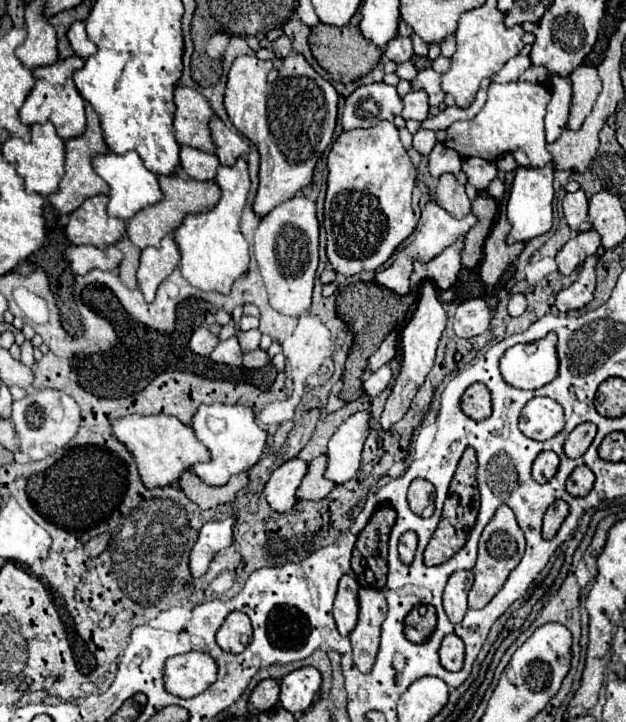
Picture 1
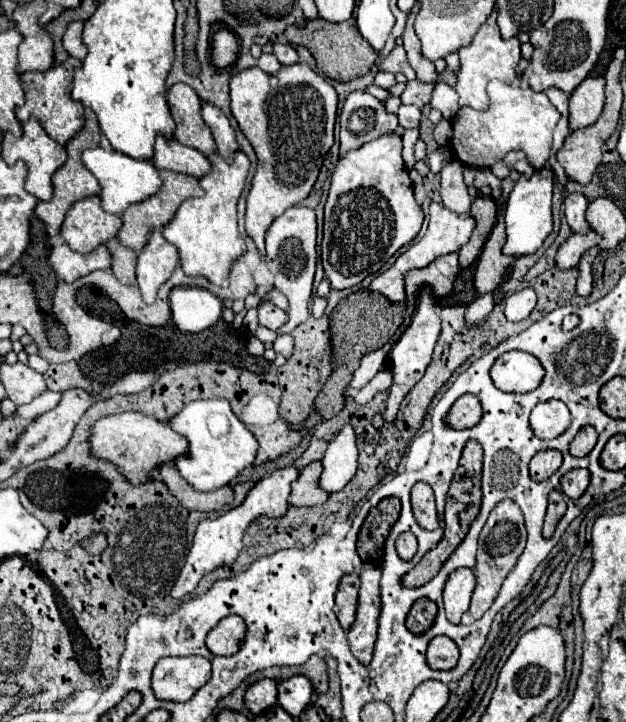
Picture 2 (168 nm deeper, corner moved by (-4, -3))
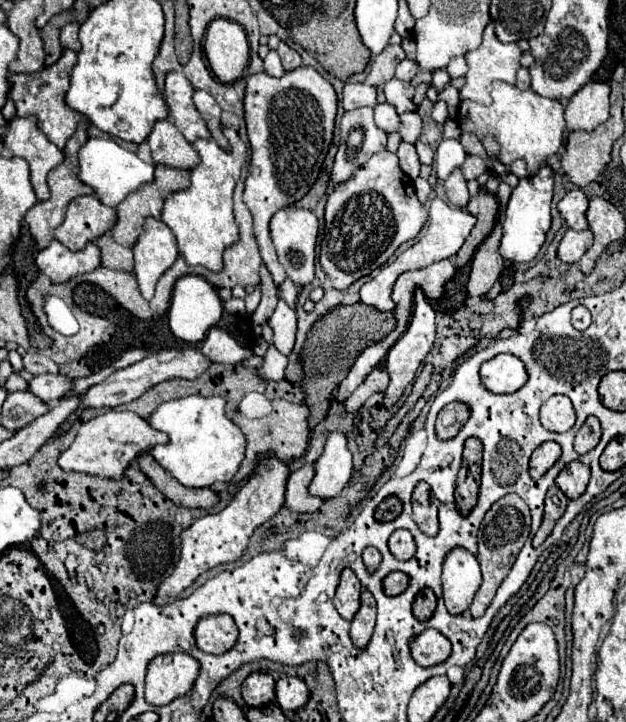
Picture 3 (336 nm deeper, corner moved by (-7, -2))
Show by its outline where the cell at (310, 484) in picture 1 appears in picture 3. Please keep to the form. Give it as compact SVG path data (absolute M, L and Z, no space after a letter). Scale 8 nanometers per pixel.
M304 465L298 471L290 473L286 485L286 507L294 513L312 513L322 505L320 497L308 493L308 487L314 479L316 471L312 465Z

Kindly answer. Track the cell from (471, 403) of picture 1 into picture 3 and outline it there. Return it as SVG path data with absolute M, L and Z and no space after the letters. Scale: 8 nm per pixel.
M454 401L450 405L446 405L440 413L438 413L438 419L436 419L436 435L440 439L452 439L458 435L460 427L468 421L468 405L466 403L460 403L460 401Z

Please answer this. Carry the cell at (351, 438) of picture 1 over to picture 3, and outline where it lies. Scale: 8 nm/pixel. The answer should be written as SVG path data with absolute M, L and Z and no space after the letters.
M330 433L320 459L314 463L316 475L310 483L310 493L320 499L340 495L352 477L352 453L344 433Z

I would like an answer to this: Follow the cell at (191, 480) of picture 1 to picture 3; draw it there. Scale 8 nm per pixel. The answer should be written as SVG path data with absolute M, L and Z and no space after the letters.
M150 453L140 455L138 465L140 465L142 473L156 485L156 489L160 489L176 505L210 509L220 501L212 489L190 489L190 487L184 487L182 483L178 483L176 479L172 479L172 475L168 475L168 471L164 471L164 467L160 467L160 463L156 463L156 459L152 459Z

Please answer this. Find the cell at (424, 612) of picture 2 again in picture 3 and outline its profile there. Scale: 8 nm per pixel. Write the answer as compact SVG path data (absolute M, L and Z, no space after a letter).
M424 589L424 591L420 591L420 593L416 595L414 605L412 605L412 613L414 613L414 617L420 619L420 621L426 621L426 619L432 617L434 609L436 609L436 597L434 597L432 589Z

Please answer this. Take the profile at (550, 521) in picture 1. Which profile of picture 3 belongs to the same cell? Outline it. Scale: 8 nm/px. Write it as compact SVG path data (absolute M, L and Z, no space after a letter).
M552 485L552 487L548 489L548 493L546 493L544 521L542 521L542 525L540 525L540 529L538 529L536 537L534 537L534 543L536 543L536 545L544 543L544 539L546 539L546 537L552 533L552 529L554 529L556 521L558 521L558 519L564 515L566 505L568 505L566 495L560 491L560 487L558 487L558 485Z

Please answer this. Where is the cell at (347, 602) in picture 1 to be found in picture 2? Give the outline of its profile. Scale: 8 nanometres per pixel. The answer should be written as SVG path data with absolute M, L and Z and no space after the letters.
M345 574L341 578L339 590L335 594L335 614L337 620L345 630L351 628L355 622L355 612L357 612L357 592L359 592L359 574Z

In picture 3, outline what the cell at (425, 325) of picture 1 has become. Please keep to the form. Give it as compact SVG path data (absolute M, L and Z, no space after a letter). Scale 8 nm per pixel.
M416 289L410 325L408 325L408 329L404 331L404 335L390 347L390 351L388 351L388 355L386 355L386 371L388 371L388 375L390 375L390 385L388 385L386 395L384 395L384 407L386 407L386 409L392 409L392 405L402 397L406 385L410 385L410 383L416 379L418 367L422 365L422 361L424 361L426 355L430 353L434 339L436 339L436 313L434 313L432 305L428 303L426 295L424 295L420 289Z

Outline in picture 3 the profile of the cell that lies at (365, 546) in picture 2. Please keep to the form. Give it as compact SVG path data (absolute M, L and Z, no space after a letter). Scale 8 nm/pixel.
M386 497L376 509L376 521L390 521L402 513L402 501L398 497Z

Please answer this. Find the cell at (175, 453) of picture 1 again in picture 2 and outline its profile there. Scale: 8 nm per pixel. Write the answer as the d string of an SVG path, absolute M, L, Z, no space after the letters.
M123 412L99 418L89 432L91 456L99 460L107 460L117 466L117 470L131 482L143 484L149 480L149 474L157 470L157 464L171 462L173 456L183 456L189 446L183 436L177 436L165 422L159 422L141 412Z

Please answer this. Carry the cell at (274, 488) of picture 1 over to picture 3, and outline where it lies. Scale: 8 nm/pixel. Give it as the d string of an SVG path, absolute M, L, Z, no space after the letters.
M264 457L260 459L254 475L248 479L248 483L236 493L236 497L230 501L228 507L224 507L216 515L204 515L196 519L184 533L182 533L182 553L180 561L174 567L174 573L162 581L158 587L158 595L168 595L168 597L178 597L184 589L188 589L202 573L208 569L222 565L222 563L232 563L238 561L248 547L248 539L252 531L266 523L270 517L274 517L280 507L284 505L284 493L286 493L286 481L288 481L290 469L286 463L274 459L274 457Z

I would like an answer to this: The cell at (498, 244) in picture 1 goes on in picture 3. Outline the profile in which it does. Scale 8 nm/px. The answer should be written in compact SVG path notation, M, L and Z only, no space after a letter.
M498 201L499 204L499 208L498 208L498 215L500 220L497 221L498 224L495 225L494 229L492 229L492 233L490 233L490 235L488 235L488 239L486 239L486 241L484 241L484 243L482 243L482 245L480 245L480 247L478 247L478 251L476 251L476 253L474 253L474 257L472 257L472 271L470 271L470 279L468 279L468 285L466 285L466 289L468 289L468 293L470 293L470 297L482 297L482 295L486 295L486 293L488 293L488 291L490 291L490 289L492 289L492 285L494 285L494 283L496 283L496 281L499 280L499 278L502 275L503 269L504 269L504 259L502 259L502 255L500 255L500 253L498 253L498 245L500 245L500 241L502 239L502 234L503 234L503 230L502 230L502 220L503 218L505 219L506 216L506 208L507 208L507 204L506 203L506 207L504 207L504 209L502 209L502 207L500 207L500 201Z

